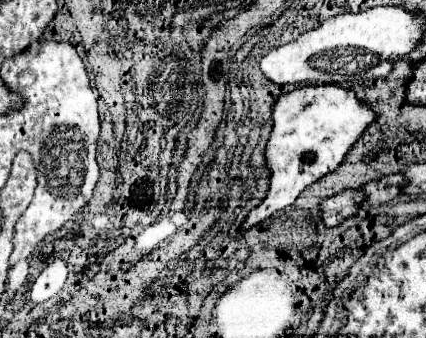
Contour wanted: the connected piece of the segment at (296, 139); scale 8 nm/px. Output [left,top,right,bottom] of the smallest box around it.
[242,85,376,231]

